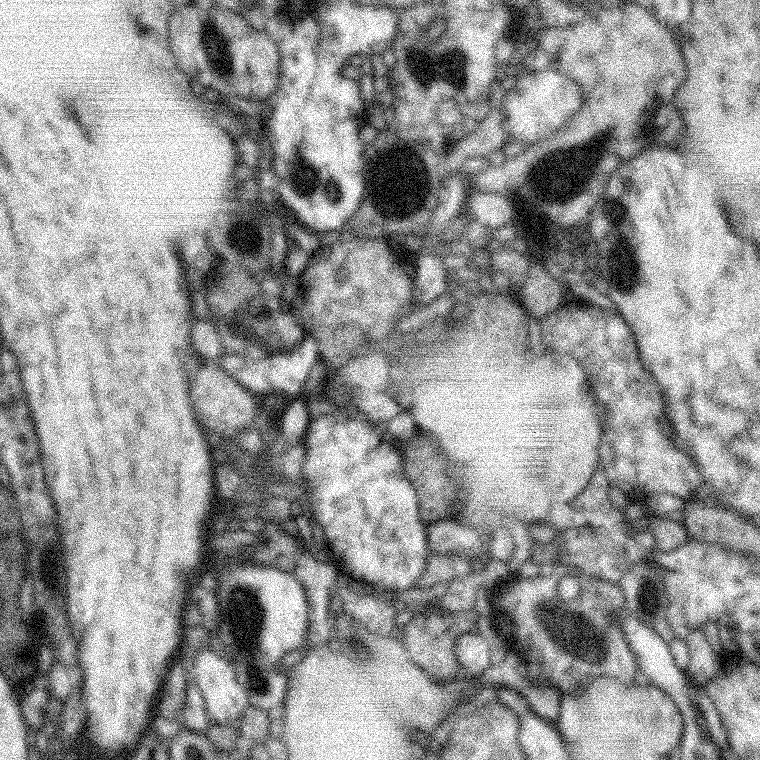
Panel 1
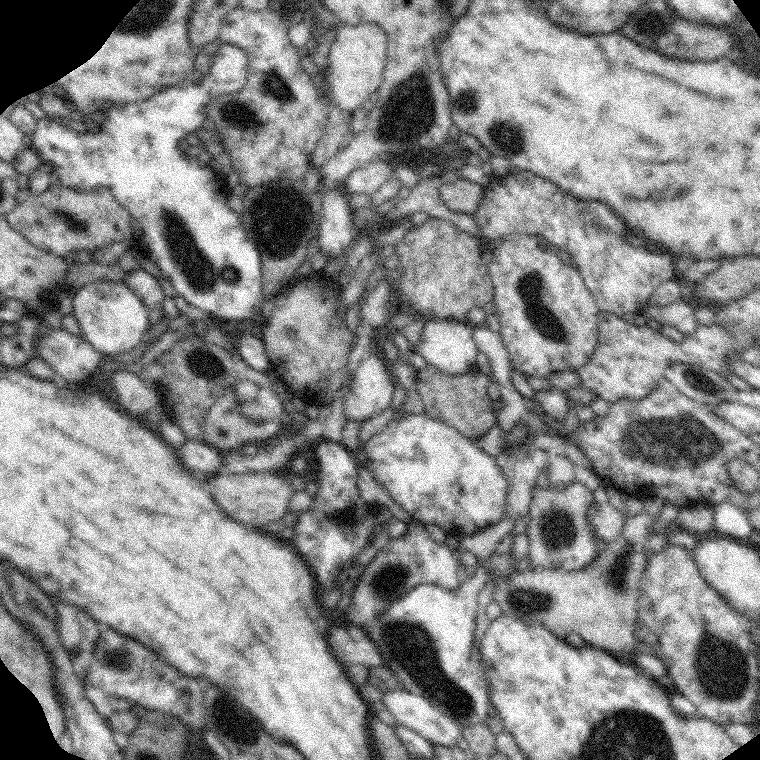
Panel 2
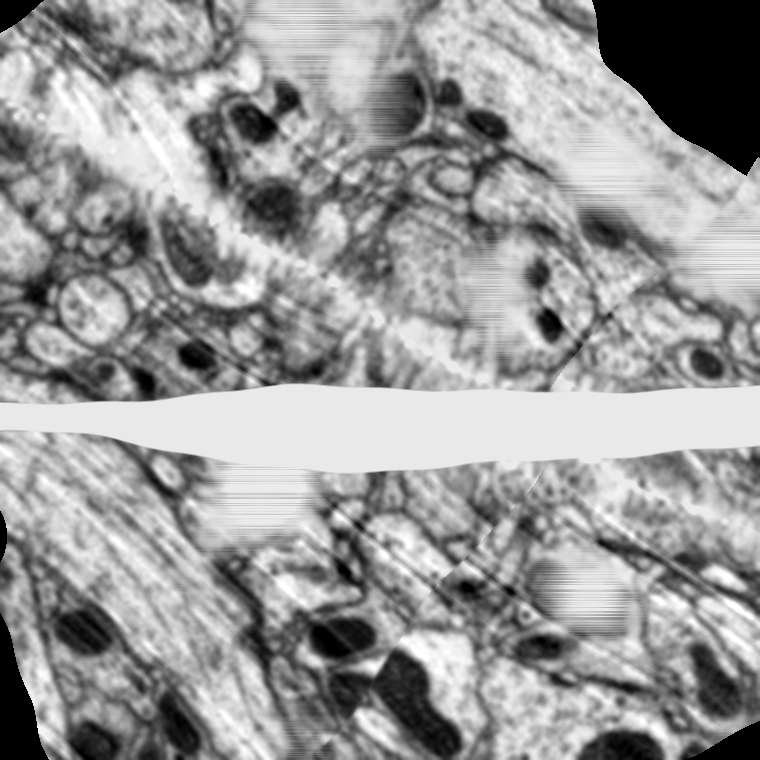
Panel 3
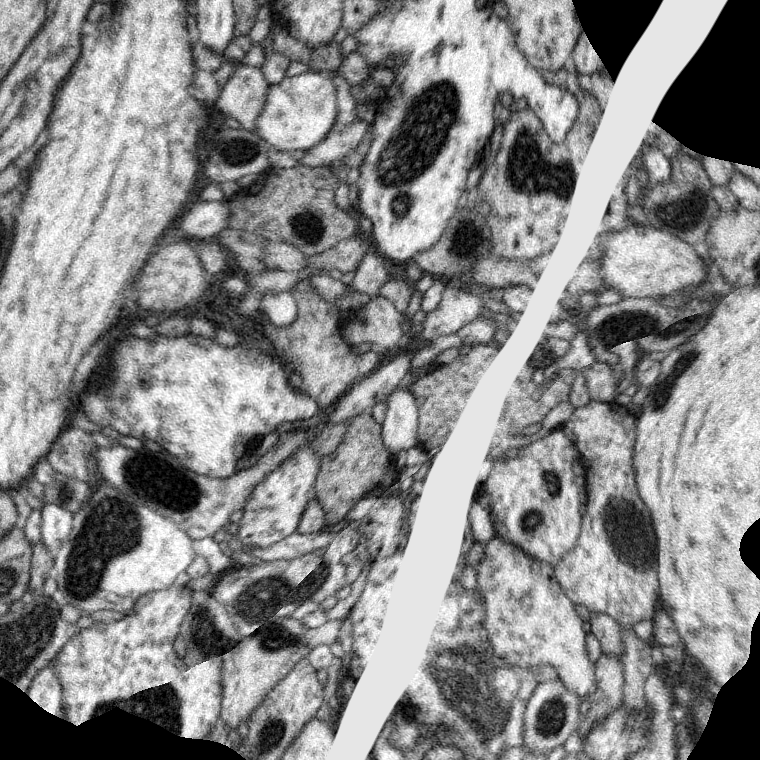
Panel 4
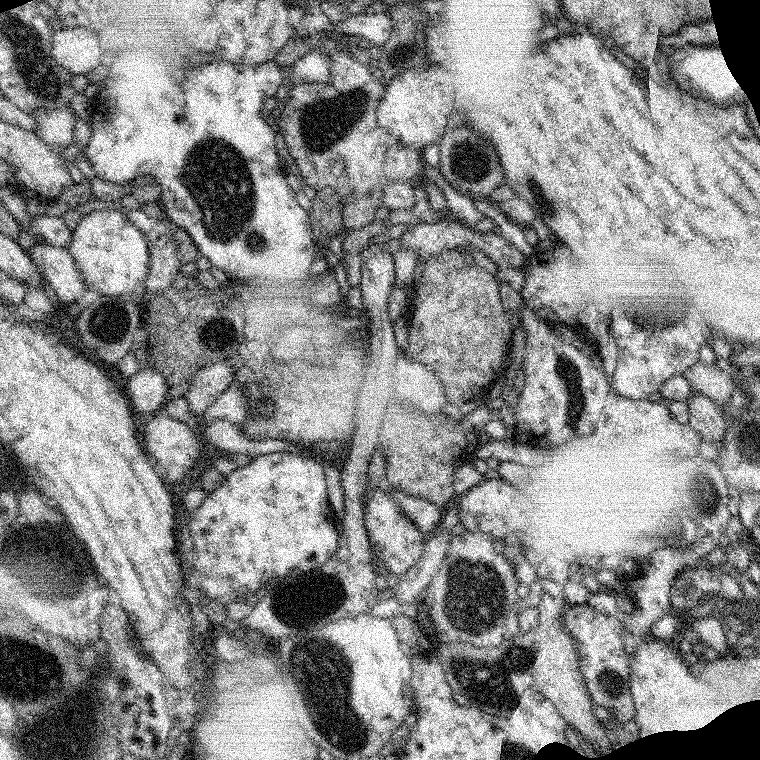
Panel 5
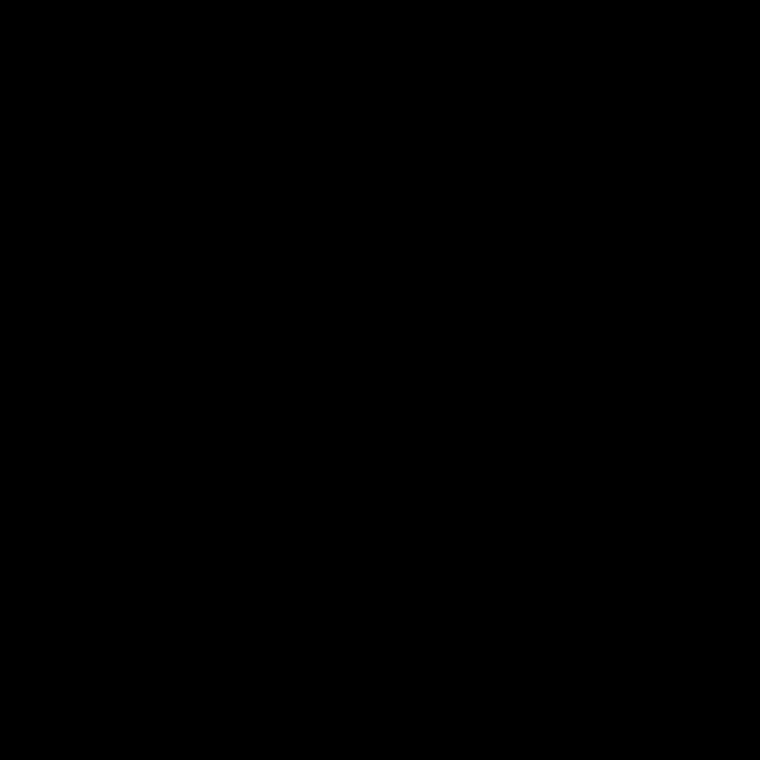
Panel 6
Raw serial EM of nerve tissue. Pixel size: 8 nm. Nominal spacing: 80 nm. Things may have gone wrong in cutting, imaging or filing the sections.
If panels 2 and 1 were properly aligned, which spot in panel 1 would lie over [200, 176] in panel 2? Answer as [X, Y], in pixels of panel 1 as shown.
[353, 96]

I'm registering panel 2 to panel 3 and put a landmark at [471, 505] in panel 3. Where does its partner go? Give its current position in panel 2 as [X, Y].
[484, 402]

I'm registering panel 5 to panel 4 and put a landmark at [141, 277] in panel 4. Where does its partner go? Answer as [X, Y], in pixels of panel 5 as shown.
[168, 468]

